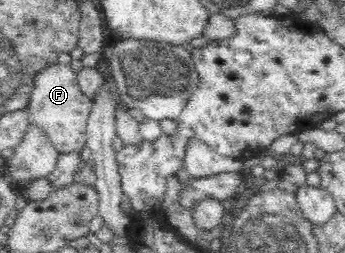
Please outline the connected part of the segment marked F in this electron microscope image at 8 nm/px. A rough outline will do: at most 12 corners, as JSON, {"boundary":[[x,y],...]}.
{"boundary":[[70,64],[36,76],[30,122],[58,152],[86,146],[93,99]]}

